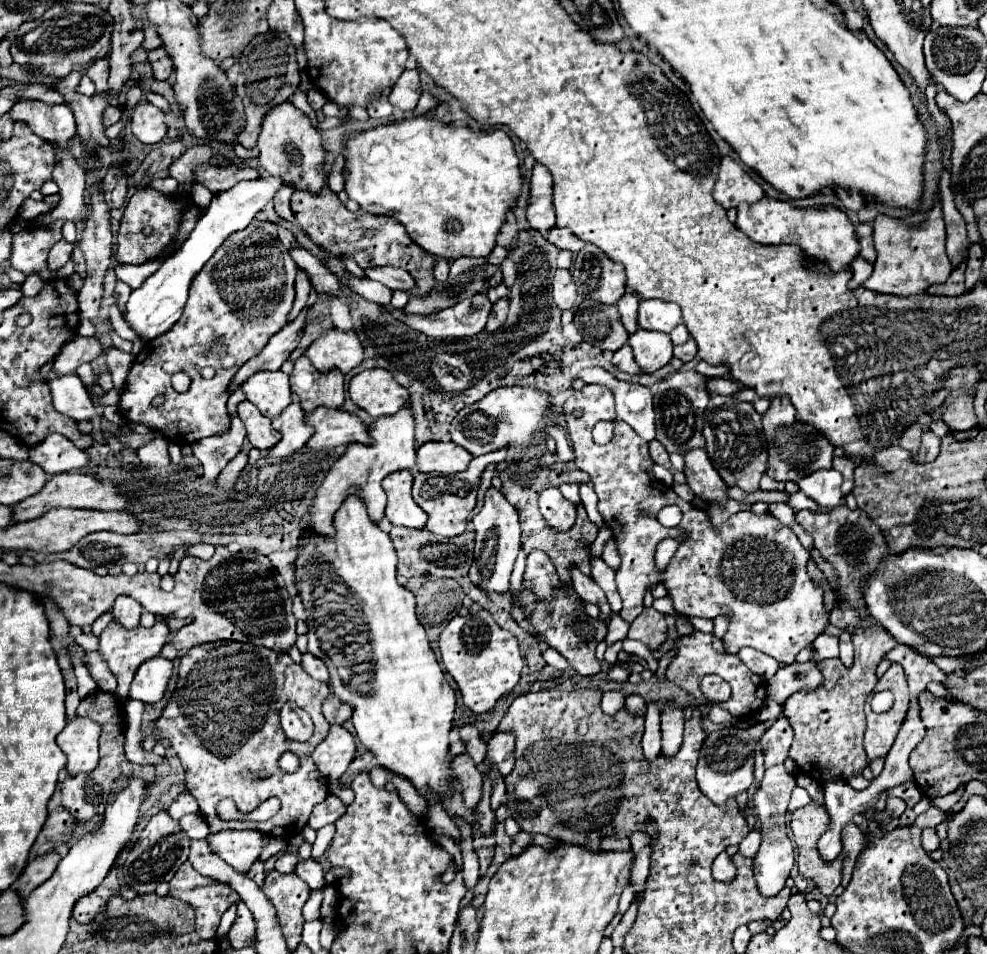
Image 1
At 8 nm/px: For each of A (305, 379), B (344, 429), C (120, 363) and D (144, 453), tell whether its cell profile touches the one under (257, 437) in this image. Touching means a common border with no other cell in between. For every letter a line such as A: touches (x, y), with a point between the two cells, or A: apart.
A: apart
B: apart
C: apart
D: apart

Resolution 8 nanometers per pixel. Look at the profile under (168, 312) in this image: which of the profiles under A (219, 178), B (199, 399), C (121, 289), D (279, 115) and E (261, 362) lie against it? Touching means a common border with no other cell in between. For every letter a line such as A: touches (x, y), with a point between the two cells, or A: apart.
A: touches (236, 183)
B: touches (192, 281)
C: touches (126, 302)
D: touches (277, 177)
E: apart

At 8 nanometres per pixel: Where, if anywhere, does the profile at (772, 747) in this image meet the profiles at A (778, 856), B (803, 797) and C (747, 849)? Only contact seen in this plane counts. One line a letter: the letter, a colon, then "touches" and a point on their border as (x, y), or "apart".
A: touches (774, 765)
B: apart
C: apart

